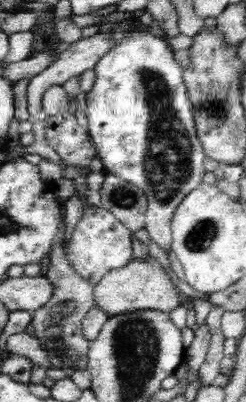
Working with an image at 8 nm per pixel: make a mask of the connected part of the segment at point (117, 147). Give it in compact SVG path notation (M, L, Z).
M123 19L123 23L113 27L110 33L110 45L116 43L113 48L110 48L107 53L99 59L99 62L93 65L93 72L95 72L95 79L93 79L93 85L91 89L84 92L80 98L81 107L86 112L88 122L88 134L96 151L96 157L101 160L104 172L113 173L121 177L121 179L128 181L131 185L136 185L139 189L142 189L148 197L148 211L146 213L145 229L148 231L150 237L155 239L161 249L165 249L167 252L171 247L171 223L174 211L183 198L191 189L195 189L203 181L203 174L205 168L203 167L203 157L205 157L204 149L202 148L201 140L198 138L195 125L194 107L190 104L190 99L186 93L185 80L182 79L182 71L184 68L175 59L174 50L169 45L167 37L157 36L150 31L150 25L145 25L138 19Z

